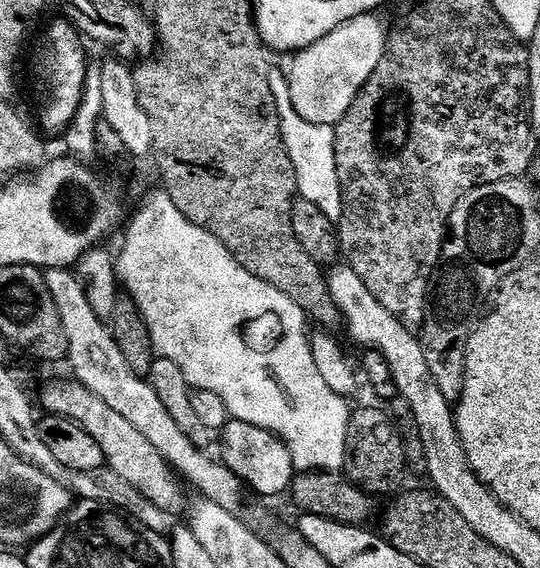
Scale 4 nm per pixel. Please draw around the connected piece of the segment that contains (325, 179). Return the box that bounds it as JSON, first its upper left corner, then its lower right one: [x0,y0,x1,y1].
[269,65,344,223]

